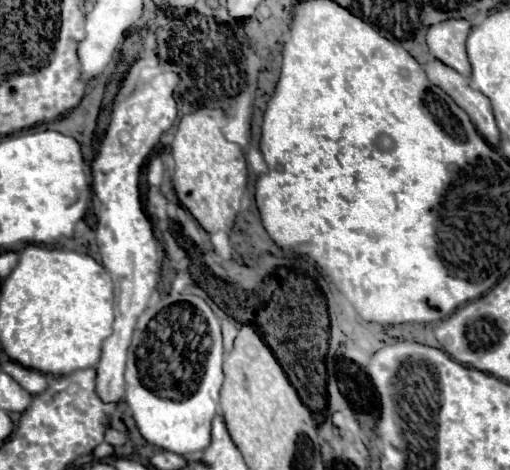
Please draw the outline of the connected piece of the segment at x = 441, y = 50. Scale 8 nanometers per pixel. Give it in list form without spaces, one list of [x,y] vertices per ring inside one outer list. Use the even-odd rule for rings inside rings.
[[[447,20],[433,24],[427,32],[429,52],[445,66],[457,70],[465,78],[471,76],[471,64],[465,52],[465,40],[471,32],[467,20]]]

